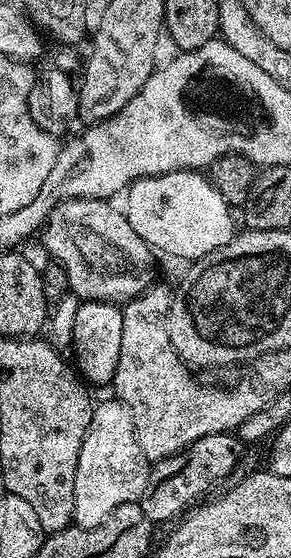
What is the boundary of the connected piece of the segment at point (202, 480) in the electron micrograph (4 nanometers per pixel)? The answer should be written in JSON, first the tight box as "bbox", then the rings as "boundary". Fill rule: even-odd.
{"bbox":[137,432,245,526],"boundary":[[[222,432],[198,440],[192,447],[170,460],[156,463],[153,476],[154,479],[156,476],[159,481],[156,484],[154,481],[137,501],[141,510],[145,510],[145,518],[149,518],[152,525],[159,526],[166,520],[173,519],[174,516],[182,517],[192,505],[202,501],[208,495],[206,492],[214,484],[221,483],[234,468],[238,469],[244,455],[245,445],[238,435]]]}

